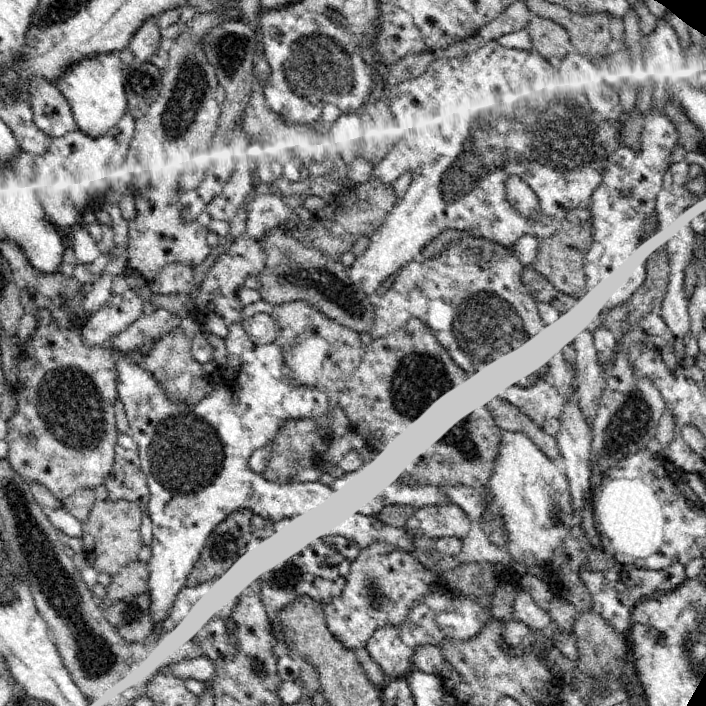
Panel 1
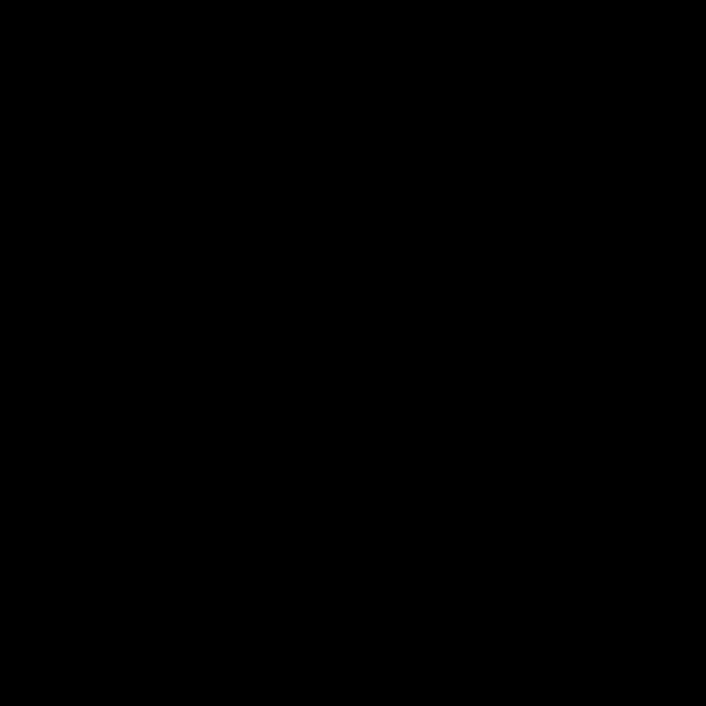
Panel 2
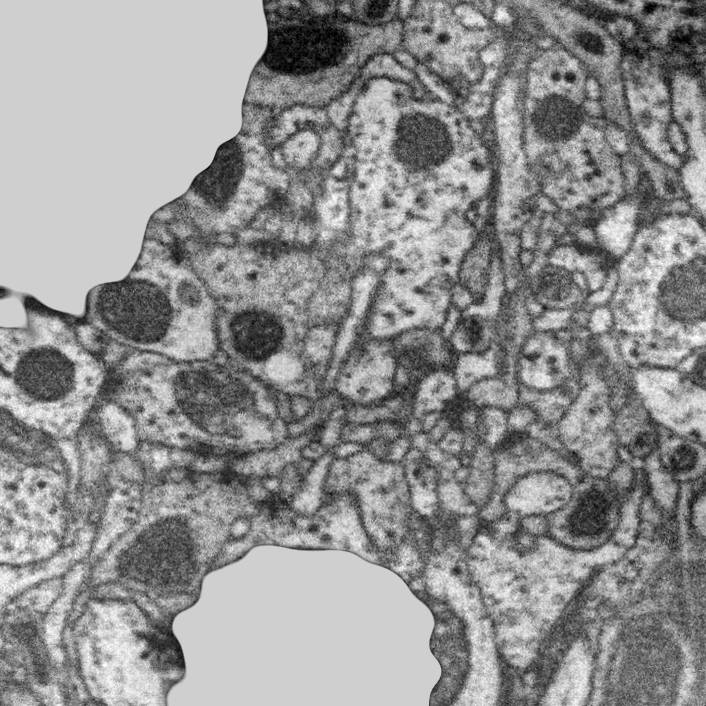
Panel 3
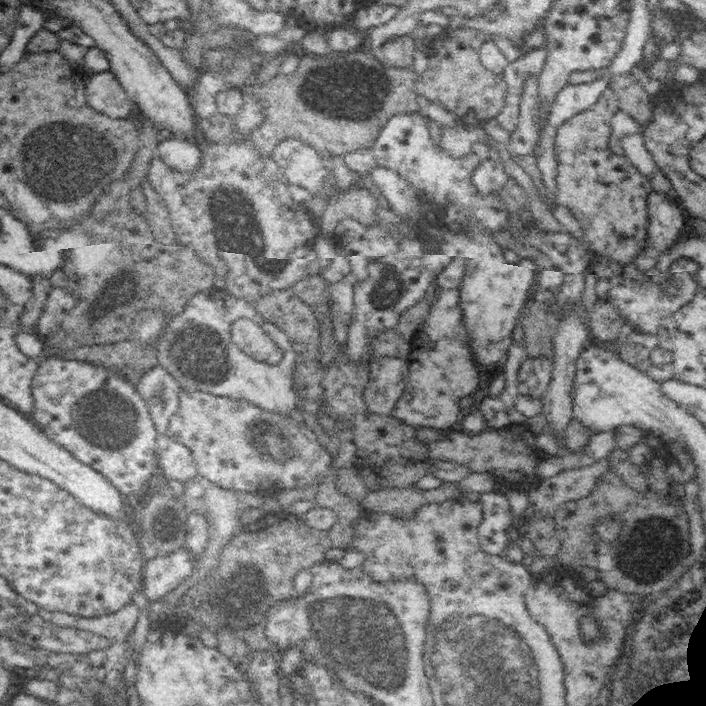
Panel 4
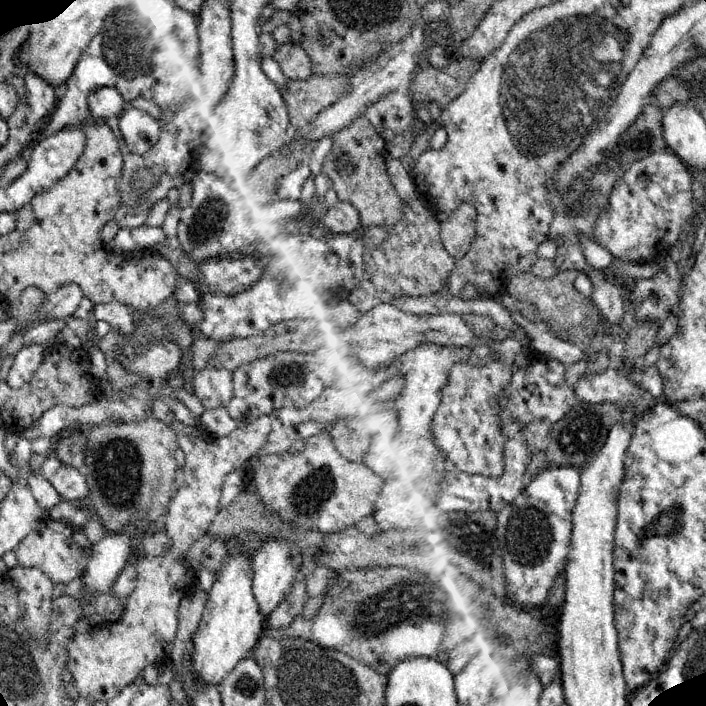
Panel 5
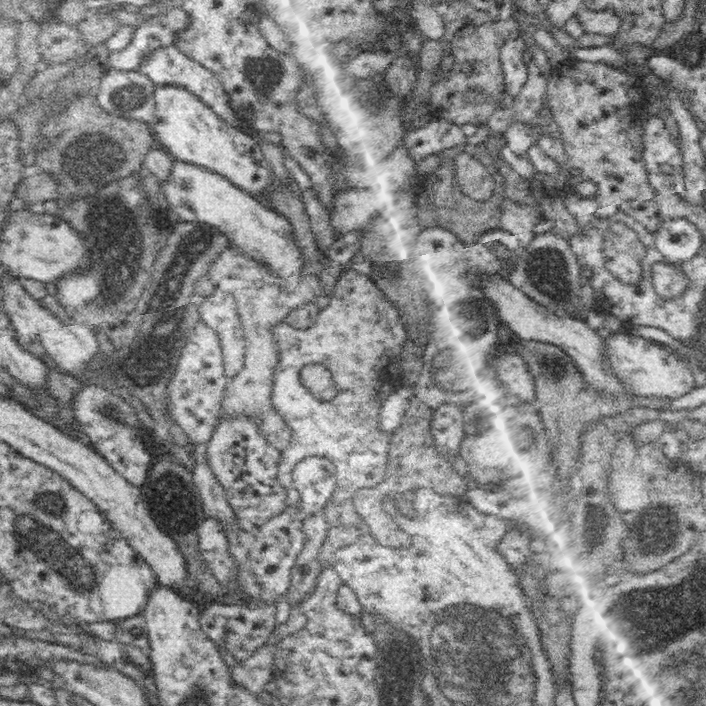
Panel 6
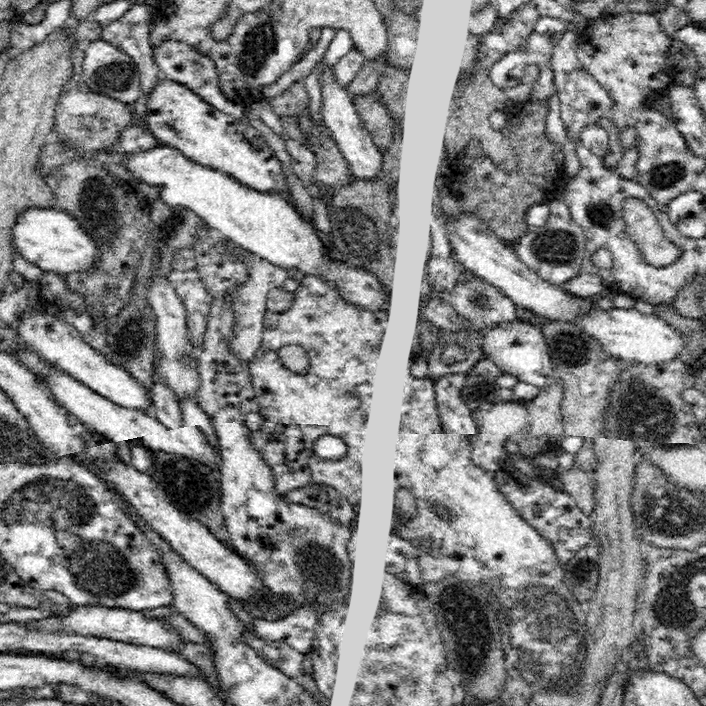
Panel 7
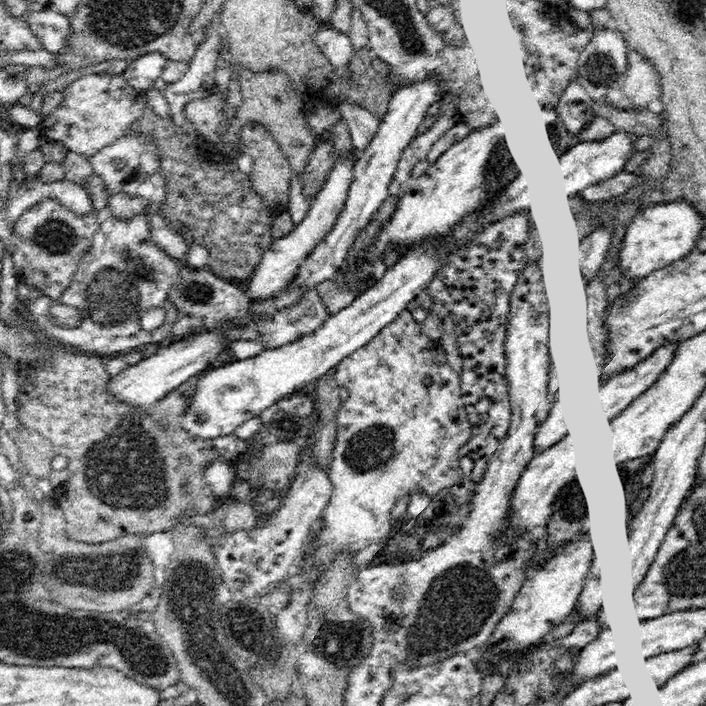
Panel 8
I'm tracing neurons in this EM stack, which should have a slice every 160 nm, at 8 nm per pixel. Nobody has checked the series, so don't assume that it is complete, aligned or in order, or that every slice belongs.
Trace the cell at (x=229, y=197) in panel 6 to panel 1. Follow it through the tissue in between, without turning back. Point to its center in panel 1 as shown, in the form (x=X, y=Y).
(x=428, y=695)

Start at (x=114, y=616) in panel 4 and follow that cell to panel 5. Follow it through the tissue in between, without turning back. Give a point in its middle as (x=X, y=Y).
(x=702, y=412)

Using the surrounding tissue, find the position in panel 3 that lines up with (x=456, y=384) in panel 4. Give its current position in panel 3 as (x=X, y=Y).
(x=399, y=347)

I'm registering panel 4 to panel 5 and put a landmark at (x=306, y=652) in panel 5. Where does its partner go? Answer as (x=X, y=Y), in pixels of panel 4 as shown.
(x=106, y=169)

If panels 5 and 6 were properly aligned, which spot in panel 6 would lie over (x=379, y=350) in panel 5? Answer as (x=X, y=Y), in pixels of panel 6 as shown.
(x=347, y=381)

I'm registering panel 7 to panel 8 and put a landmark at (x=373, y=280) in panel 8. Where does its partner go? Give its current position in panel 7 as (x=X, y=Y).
(x=342, y=253)

